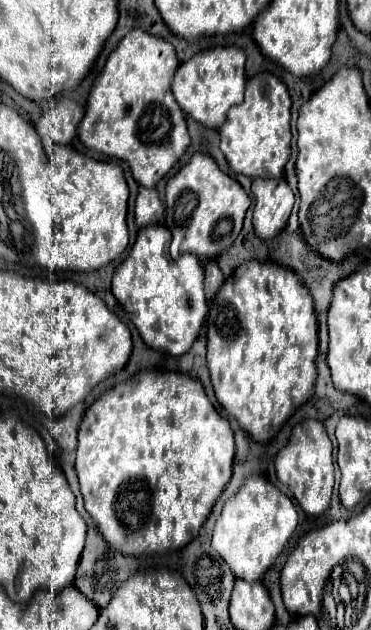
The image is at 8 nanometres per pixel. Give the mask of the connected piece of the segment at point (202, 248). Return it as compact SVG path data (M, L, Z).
M193 154L193 158L167 182L165 202L165 226L173 234L171 256L177 258L179 254L191 252L203 258L217 258L239 236L251 198L211 156Z

